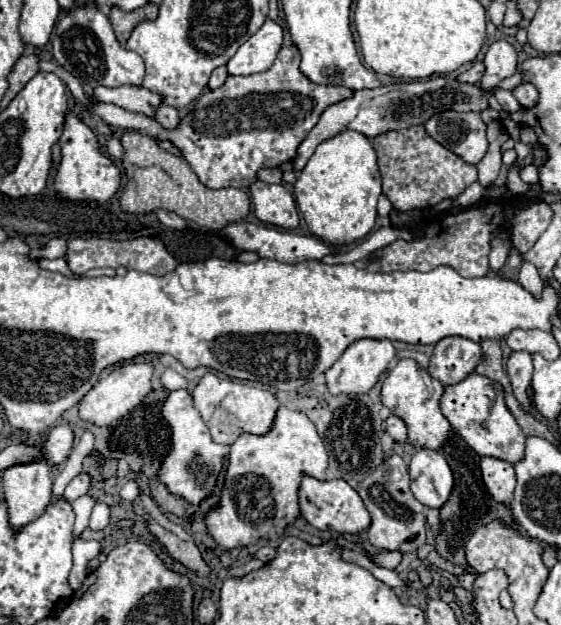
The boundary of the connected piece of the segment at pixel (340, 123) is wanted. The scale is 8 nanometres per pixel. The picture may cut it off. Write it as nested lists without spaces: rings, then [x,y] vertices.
[[[432,76],[428,80],[416,80],[416,82],[392,82],[386,86],[378,88],[364,88],[364,90],[354,90],[354,96],[340,100],[324,110],[320,116],[318,124],[308,132],[308,136],[302,140],[302,144],[296,150],[296,156],[292,160],[294,172],[298,174],[306,160],[314,154],[316,146],[328,138],[338,136],[344,130],[354,130],[364,134],[366,138],[376,138],[380,134],[386,134],[390,130],[406,130],[416,124],[424,124],[430,116],[444,112],[444,110],[458,110],[458,112],[468,112],[476,110],[482,112],[488,108],[488,94],[480,90],[480,86],[474,84],[460,84],[458,80],[450,80],[446,76]]]

